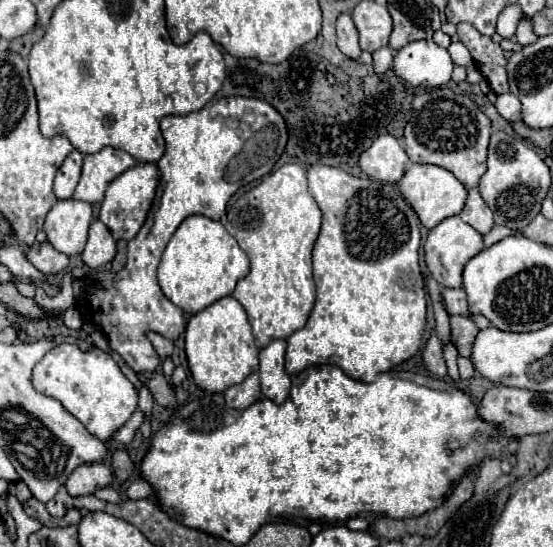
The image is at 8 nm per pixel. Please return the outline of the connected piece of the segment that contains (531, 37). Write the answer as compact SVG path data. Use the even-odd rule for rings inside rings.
M521 17L519 23L517 23L517 33L515 33L515 39L519 45L531 45L537 41L537 35L535 31L531 31L531 19L529 17Z

